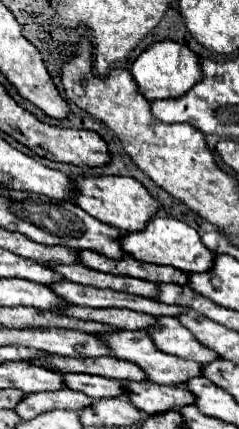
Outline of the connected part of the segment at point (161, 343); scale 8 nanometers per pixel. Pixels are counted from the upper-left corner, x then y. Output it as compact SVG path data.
M160 316L156 318L154 326L150 326L150 338L154 340L156 348L178 356L184 360L194 360L198 364L208 364L210 360L216 360L218 354L206 346L202 346L176 318Z

